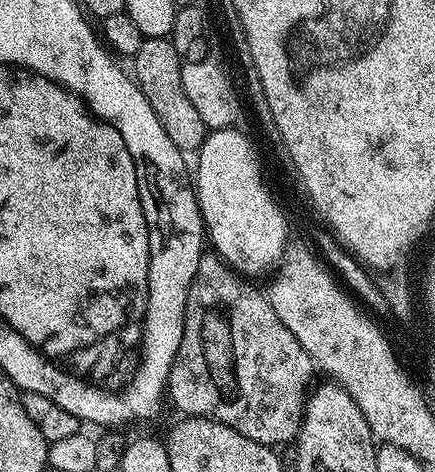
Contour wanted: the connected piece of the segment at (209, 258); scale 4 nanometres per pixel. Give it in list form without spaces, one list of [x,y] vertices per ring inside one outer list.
[[[214,251],[204,252],[197,263],[197,275],[189,287],[185,303],[185,323],[181,347],[169,371],[166,396],[188,417],[214,417],[233,427],[241,435],[263,445],[280,447],[286,441],[294,442],[303,424],[305,406],[309,398],[311,372],[317,366],[311,356],[297,343],[293,331],[277,319],[277,311],[267,302],[266,296],[250,285],[246,276],[240,275]]]

